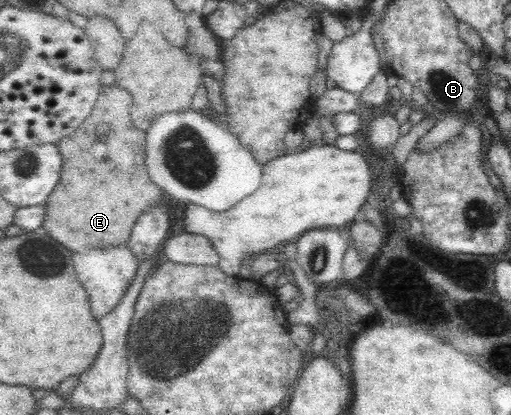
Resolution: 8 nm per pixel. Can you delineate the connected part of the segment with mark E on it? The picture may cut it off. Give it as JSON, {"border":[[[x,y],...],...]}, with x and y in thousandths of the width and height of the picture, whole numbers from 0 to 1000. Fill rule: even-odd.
{"border":[[[225,200],[217,207],[198,207],[190,248],[178,277],[166,287],[135,330],[112,345],[121,373],[121,405],[112,451],[100,460],[86,489],[88,523],[80,547],[112,586],[123,595],[155,610],[174,600],[198,595],[233,595],[250,586],[256,552],[268,523],[288,504],[311,489],[317,460],[295,436],[280,402],[280,345],[286,345],[286,320],[268,311],[254,284],[258,229]]]}

